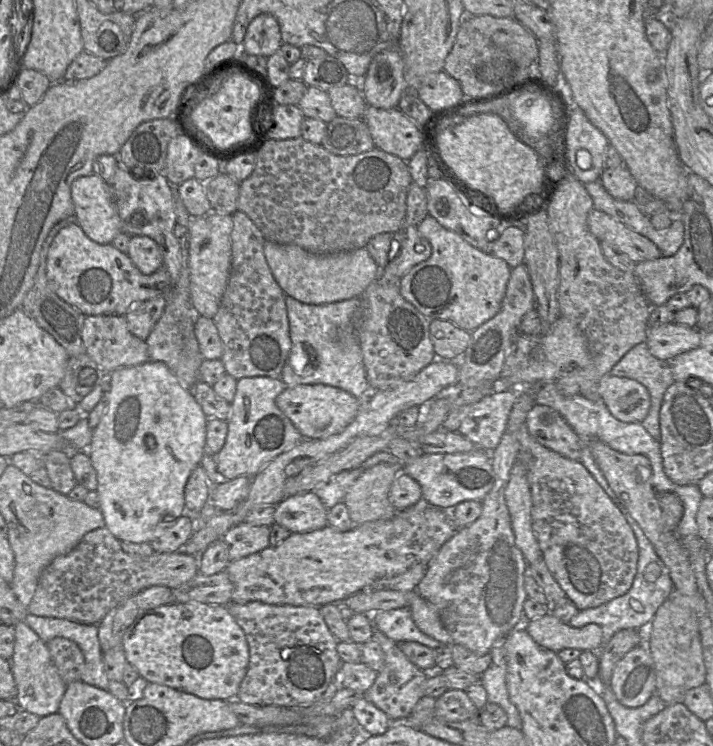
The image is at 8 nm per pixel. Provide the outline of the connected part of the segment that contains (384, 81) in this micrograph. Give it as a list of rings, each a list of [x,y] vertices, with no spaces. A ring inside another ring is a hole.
[[[397,46],[376,54],[363,77],[362,93],[367,105],[380,109],[397,107],[400,97],[407,91],[403,69],[403,59]]]

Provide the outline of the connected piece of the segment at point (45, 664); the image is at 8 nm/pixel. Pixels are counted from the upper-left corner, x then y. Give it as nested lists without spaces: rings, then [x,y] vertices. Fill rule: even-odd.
[[[24,622],[14,625],[14,634],[14,652],[9,662],[17,686],[17,704],[21,709],[40,718],[57,713],[66,684],[52,662],[46,643]]]

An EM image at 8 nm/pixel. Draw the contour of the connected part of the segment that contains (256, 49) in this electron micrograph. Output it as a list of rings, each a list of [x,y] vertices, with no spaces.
[[[262,13],[248,25],[241,49],[248,54],[269,57],[279,52],[282,44],[276,18],[271,14]]]

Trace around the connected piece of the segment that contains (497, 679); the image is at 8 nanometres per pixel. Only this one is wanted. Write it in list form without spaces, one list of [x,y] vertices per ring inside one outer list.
[[[497,644],[490,651],[491,664],[480,675],[480,683],[486,690],[487,702],[499,705],[507,715],[509,727],[521,730],[522,720],[516,706],[510,701],[506,686],[506,660],[501,644]]]

